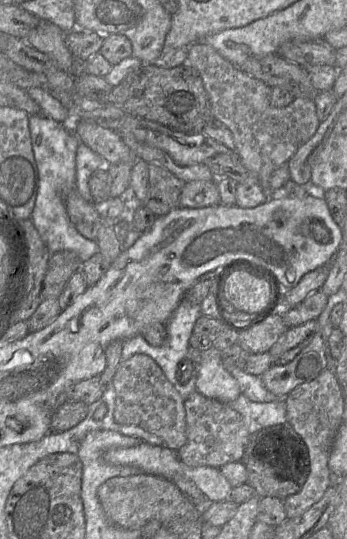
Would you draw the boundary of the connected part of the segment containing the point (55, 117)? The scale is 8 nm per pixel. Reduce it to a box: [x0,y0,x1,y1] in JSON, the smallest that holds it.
[27,87,99,262]

